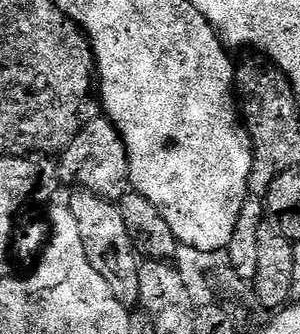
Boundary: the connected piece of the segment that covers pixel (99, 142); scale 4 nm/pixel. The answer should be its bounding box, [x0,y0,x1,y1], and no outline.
[58,117,130,201]

